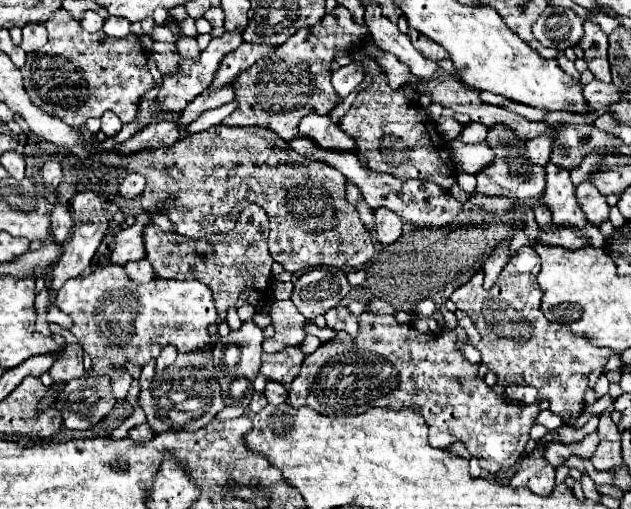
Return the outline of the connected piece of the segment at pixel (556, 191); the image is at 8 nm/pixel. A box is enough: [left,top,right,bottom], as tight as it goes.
[542,164,604,248]

